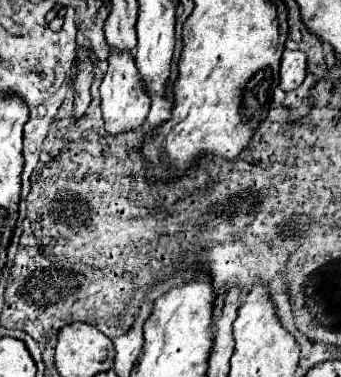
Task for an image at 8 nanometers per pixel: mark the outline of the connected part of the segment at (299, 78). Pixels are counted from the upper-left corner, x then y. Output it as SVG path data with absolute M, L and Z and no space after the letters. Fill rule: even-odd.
M285 49L283 57L281 57L281 83L279 83L279 87L285 93L297 89L305 79L305 69L307 69L307 57L303 55L303 51Z

